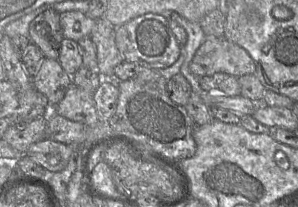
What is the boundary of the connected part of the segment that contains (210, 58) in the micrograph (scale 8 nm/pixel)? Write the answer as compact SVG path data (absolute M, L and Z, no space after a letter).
M206 37L190 63L190 71L199 78L216 73L226 73L240 77L255 74L256 63L245 49L226 38Z

